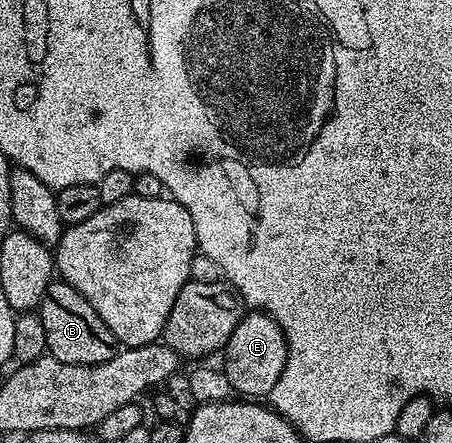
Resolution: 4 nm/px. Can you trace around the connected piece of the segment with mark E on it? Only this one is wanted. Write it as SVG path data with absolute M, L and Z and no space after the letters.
M261 312L243 313L240 324L236 324L236 332L226 341L224 355L226 364L224 371L233 393L246 400L262 400L276 388L276 380L280 380L280 372L284 372L284 364L288 356L284 332L272 320Z

